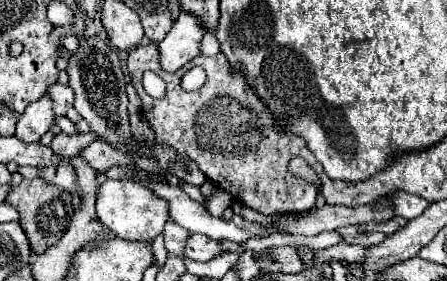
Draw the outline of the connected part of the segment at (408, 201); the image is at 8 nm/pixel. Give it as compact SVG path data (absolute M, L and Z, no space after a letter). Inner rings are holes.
M395 191L393 199L395 199L395 215L401 215L405 219L415 219L421 215L421 211L425 211L429 207L427 199L405 193L405 191Z

